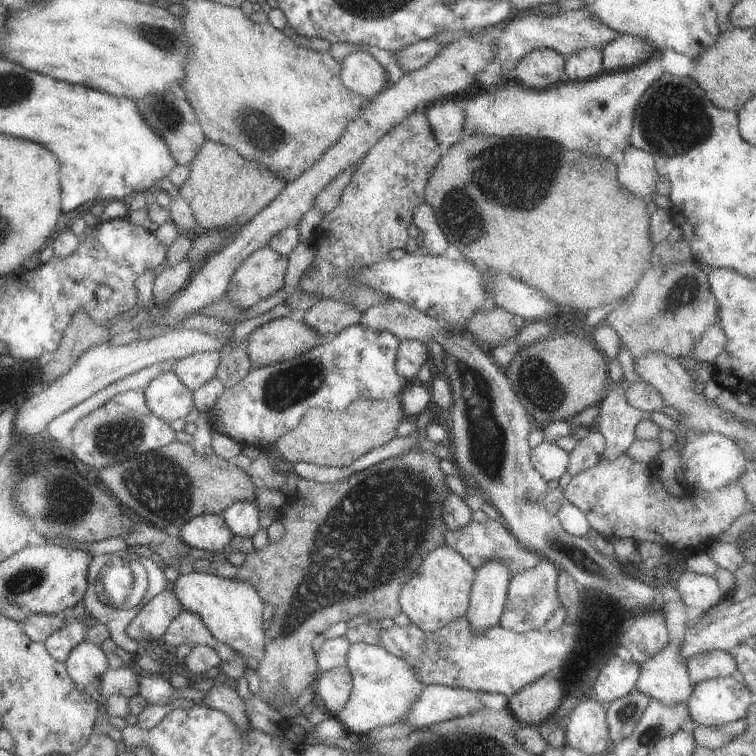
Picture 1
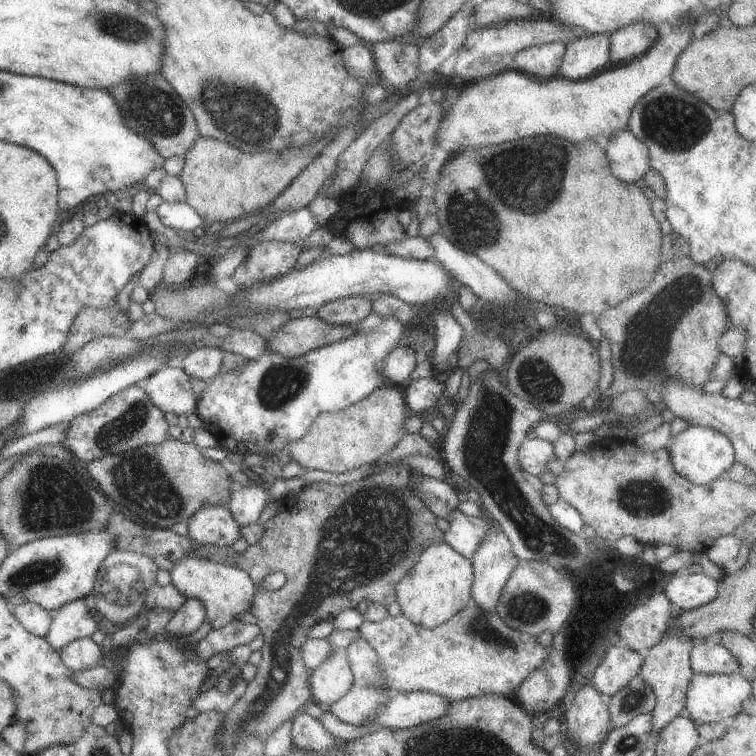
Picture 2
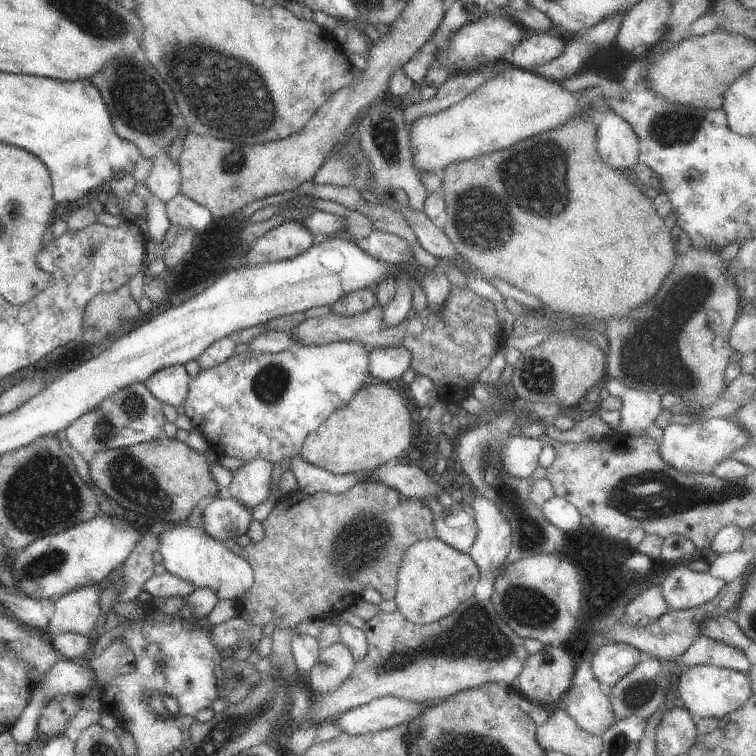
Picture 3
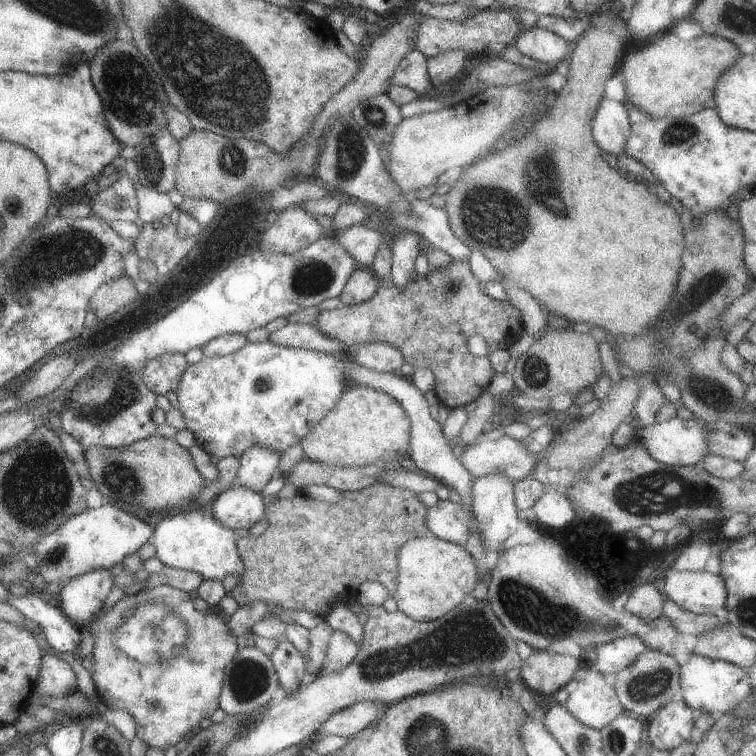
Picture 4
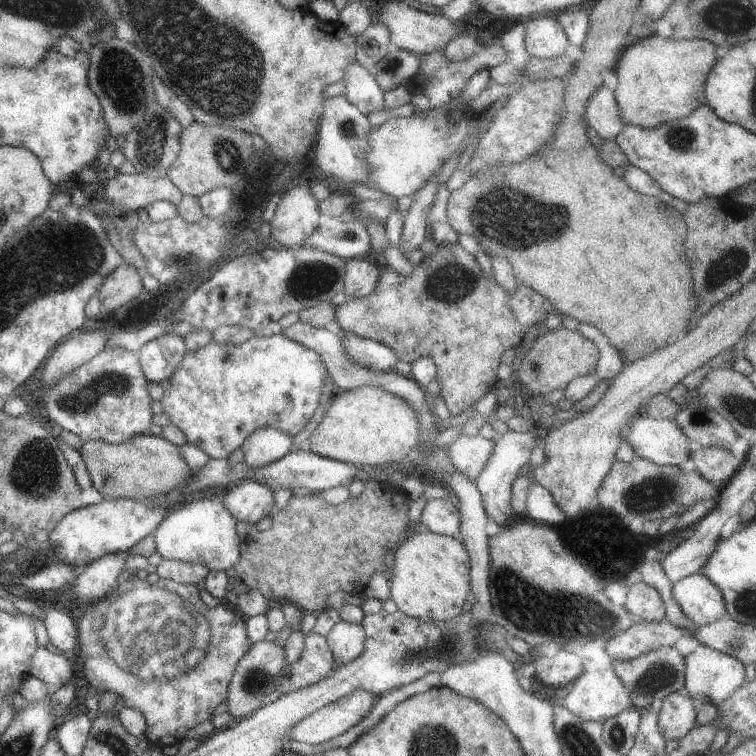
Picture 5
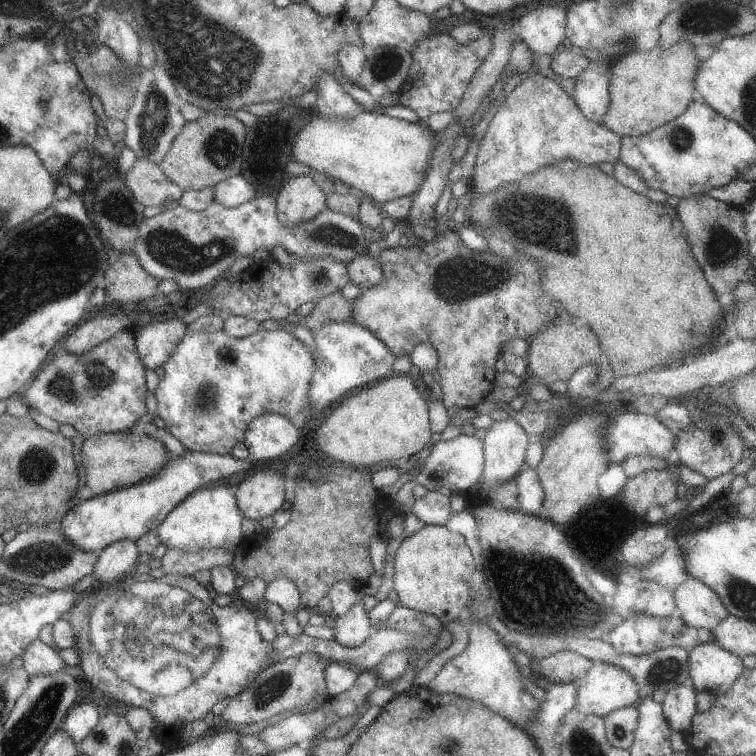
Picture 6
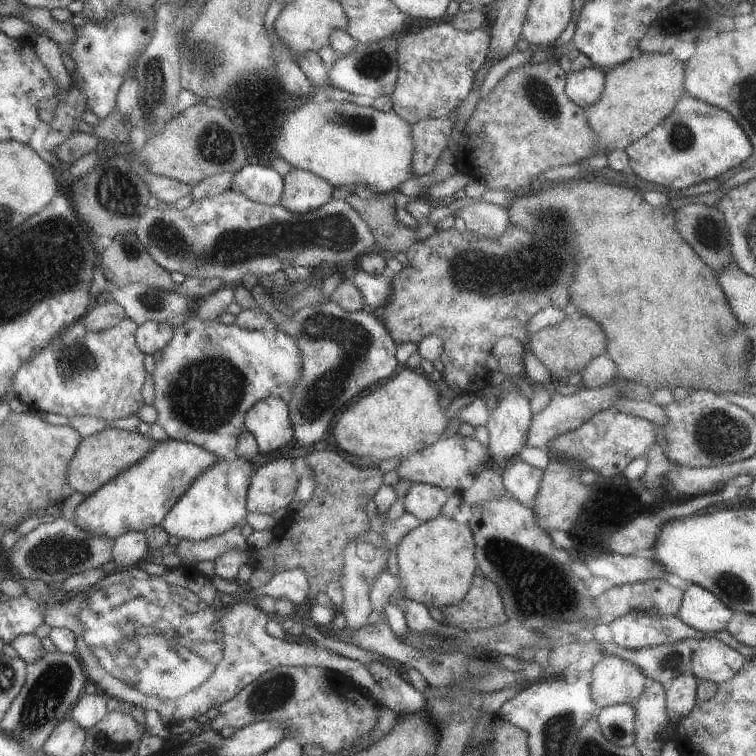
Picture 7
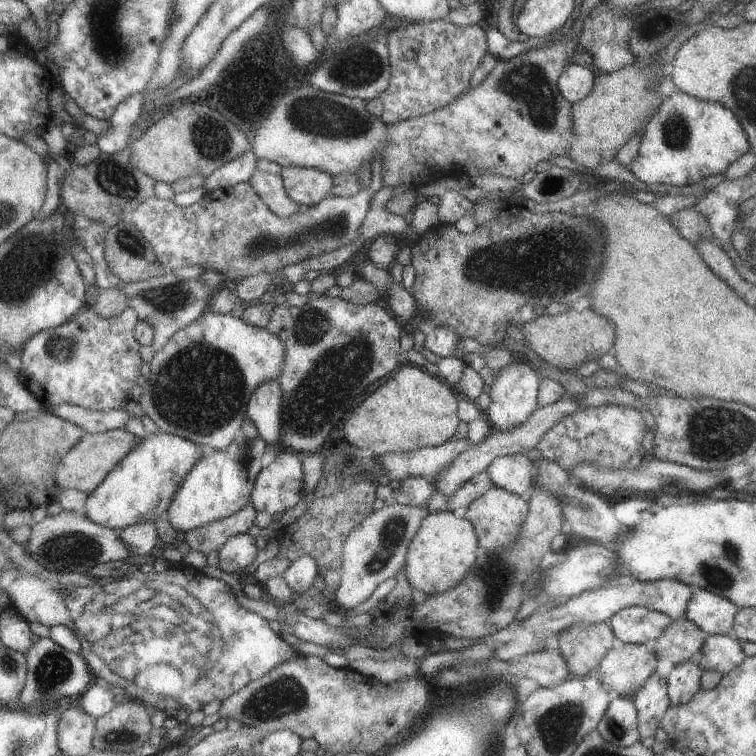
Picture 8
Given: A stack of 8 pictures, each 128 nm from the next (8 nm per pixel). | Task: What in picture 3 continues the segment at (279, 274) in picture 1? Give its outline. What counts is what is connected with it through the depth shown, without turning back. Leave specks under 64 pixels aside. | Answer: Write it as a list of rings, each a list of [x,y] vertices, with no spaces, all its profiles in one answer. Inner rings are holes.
[[[300,220],[286,222],[257,238],[249,246],[244,265],[254,266],[291,259],[306,252],[313,245],[315,236]]]

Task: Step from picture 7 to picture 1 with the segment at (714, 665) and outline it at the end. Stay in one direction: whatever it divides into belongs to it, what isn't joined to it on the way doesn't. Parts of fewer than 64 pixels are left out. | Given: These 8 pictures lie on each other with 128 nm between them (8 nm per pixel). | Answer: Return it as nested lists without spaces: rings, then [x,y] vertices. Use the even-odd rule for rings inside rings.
[[[734,674],[694,684],[685,703],[696,725],[719,727],[746,716],[751,697],[751,690]]]

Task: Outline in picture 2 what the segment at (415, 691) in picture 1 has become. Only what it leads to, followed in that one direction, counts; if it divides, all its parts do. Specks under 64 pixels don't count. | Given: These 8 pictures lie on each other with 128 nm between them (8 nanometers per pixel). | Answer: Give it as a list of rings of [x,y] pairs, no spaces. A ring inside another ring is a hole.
[[[362,637],[354,639],[344,650],[344,654],[353,672],[353,685],[339,701],[333,702],[326,708],[328,708],[338,720],[359,726],[366,723],[373,712],[383,707],[395,693],[390,689],[378,687],[379,680],[377,679],[376,670],[377,652],[374,651]]]

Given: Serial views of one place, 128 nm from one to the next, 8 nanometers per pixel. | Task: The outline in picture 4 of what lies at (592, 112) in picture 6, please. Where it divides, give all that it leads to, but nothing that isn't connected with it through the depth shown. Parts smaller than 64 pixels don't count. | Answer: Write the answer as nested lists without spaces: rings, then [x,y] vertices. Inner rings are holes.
[[[604,96],[593,116],[591,133],[601,151],[615,155],[624,153],[631,133],[628,106]]]

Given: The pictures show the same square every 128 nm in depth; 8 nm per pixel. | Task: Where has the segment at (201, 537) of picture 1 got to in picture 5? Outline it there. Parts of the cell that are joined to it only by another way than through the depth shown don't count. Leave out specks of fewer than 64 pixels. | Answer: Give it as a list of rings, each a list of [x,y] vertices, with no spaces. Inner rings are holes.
[[[248,479],[226,491],[222,498],[227,511],[237,521],[251,525],[270,515],[274,506],[272,489]]]

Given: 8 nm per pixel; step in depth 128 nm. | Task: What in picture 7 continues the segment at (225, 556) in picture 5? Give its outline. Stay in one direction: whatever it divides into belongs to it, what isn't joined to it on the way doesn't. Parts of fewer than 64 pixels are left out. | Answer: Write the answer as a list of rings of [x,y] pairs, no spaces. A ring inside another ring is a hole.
[[[234,448],[227,456],[220,458],[214,466],[200,472],[196,480],[169,509],[161,526],[169,536],[187,540],[203,540],[208,536],[217,536],[245,521],[247,514],[246,496],[250,488],[250,480],[254,474],[250,460],[237,455]]]

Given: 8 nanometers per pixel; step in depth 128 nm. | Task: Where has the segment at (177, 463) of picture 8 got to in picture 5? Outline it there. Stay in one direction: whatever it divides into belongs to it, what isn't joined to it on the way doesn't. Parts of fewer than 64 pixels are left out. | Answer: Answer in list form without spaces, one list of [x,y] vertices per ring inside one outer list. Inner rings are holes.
[[[297,450],[290,451],[280,460],[268,466],[250,468],[247,464],[239,463],[230,466],[226,459],[209,459],[206,465],[198,472],[193,472],[191,478],[183,489],[172,491],[167,495],[160,495],[151,499],[102,499],[100,503],[82,506],[69,512],[49,532],[47,542],[51,545],[52,552],[64,564],[79,571],[90,563],[107,554],[128,553],[140,540],[150,536],[156,527],[164,520],[168,506],[178,500],[180,494],[191,493],[196,484],[205,488],[212,486],[225,487],[235,480],[253,480],[275,488],[292,489],[308,488],[313,491],[346,486],[348,488],[354,480],[358,479],[361,467],[342,461],[335,461],[316,453]]]

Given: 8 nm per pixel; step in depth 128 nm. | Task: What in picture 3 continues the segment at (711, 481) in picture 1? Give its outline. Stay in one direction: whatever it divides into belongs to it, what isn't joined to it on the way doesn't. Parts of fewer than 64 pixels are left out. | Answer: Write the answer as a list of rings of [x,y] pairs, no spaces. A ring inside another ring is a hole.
[[[715,417],[697,423],[668,424],[657,441],[661,457],[680,472],[710,475],[712,469],[724,459],[748,444],[752,438],[732,419]]]

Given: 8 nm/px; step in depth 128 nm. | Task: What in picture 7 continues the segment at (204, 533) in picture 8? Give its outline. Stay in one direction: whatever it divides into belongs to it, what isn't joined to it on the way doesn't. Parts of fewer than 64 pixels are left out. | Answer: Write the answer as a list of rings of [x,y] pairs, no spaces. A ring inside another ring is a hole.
[[[244,521],[236,524],[234,528],[222,532],[217,536],[208,536],[203,540],[182,539],[176,546],[176,553],[182,560],[182,565],[195,565],[199,562],[213,562],[228,550],[248,549],[246,538],[242,535]]]

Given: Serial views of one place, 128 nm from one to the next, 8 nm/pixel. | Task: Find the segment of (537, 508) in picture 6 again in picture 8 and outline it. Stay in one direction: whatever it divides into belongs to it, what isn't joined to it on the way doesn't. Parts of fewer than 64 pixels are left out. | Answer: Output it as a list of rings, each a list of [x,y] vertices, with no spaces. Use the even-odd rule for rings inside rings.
[[[526,454],[502,455],[496,457],[486,468],[496,487],[522,496],[526,492],[532,494],[535,489],[535,476],[538,474],[532,457]]]

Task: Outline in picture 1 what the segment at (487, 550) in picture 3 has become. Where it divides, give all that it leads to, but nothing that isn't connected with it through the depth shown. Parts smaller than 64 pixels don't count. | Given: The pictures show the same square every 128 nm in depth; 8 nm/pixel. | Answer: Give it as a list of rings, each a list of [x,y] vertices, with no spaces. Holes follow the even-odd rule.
[[[489,560],[475,573],[465,617],[474,633],[483,633],[500,622],[512,572],[506,561]]]

